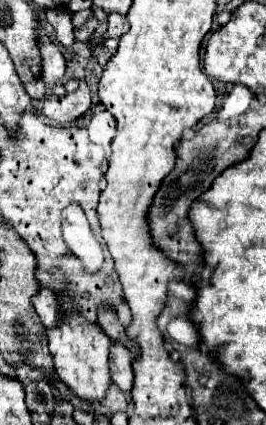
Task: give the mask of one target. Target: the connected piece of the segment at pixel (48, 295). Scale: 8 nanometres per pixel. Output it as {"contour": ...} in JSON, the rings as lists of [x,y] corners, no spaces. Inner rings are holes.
{"contour":[[[41,286],[37,290],[37,294],[33,296],[33,304],[35,304],[35,310],[41,318],[41,324],[45,328],[53,328],[57,324],[57,308],[59,308],[57,294],[51,288]]]}

